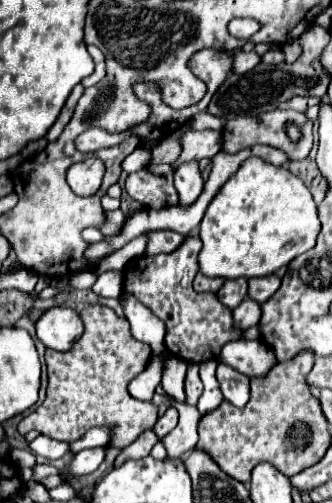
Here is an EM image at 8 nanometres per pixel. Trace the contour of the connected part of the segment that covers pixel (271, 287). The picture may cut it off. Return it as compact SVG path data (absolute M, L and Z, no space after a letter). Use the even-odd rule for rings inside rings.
M276 274L270 276L258 276L248 280L248 298L256 302L266 302L276 290L280 288L280 278Z

